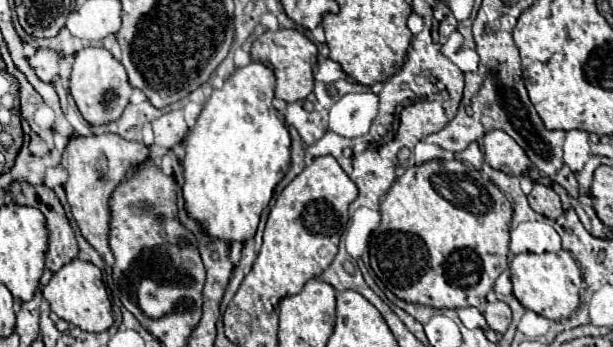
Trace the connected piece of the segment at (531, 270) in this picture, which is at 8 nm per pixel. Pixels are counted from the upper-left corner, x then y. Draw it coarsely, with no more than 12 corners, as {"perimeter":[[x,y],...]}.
{"perimeter":[[567,251],[513,253],[517,301],[559,321],[579,307]]}

